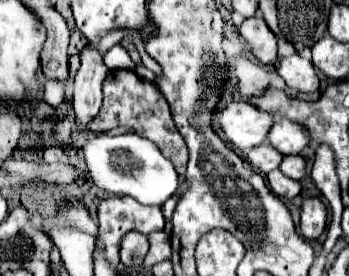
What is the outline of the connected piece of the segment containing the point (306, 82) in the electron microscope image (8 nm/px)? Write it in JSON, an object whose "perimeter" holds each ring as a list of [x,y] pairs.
{"perimeter":[[[300,54],[282,58],[278,64],[278,74],[284,78],[286,86],[296,92],[316,92],[320,86],[314,64]]]}

